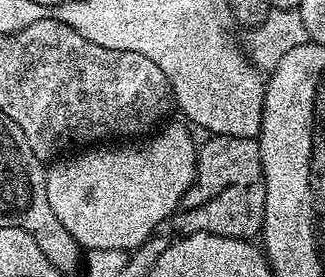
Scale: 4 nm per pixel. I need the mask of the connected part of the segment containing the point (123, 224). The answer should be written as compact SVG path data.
M165 126L150 136L155 138L147 137L143 146L114 146L111 150L86 152L75 158L62 156L47 169L48 204L52 204L52 212L56 212L60 224L72 232L79 247L86 250L118 249L133 252L161 227L158 225L165 218L167 221L178 209L180 200L194 182L198 151L196 141L184 127Z

